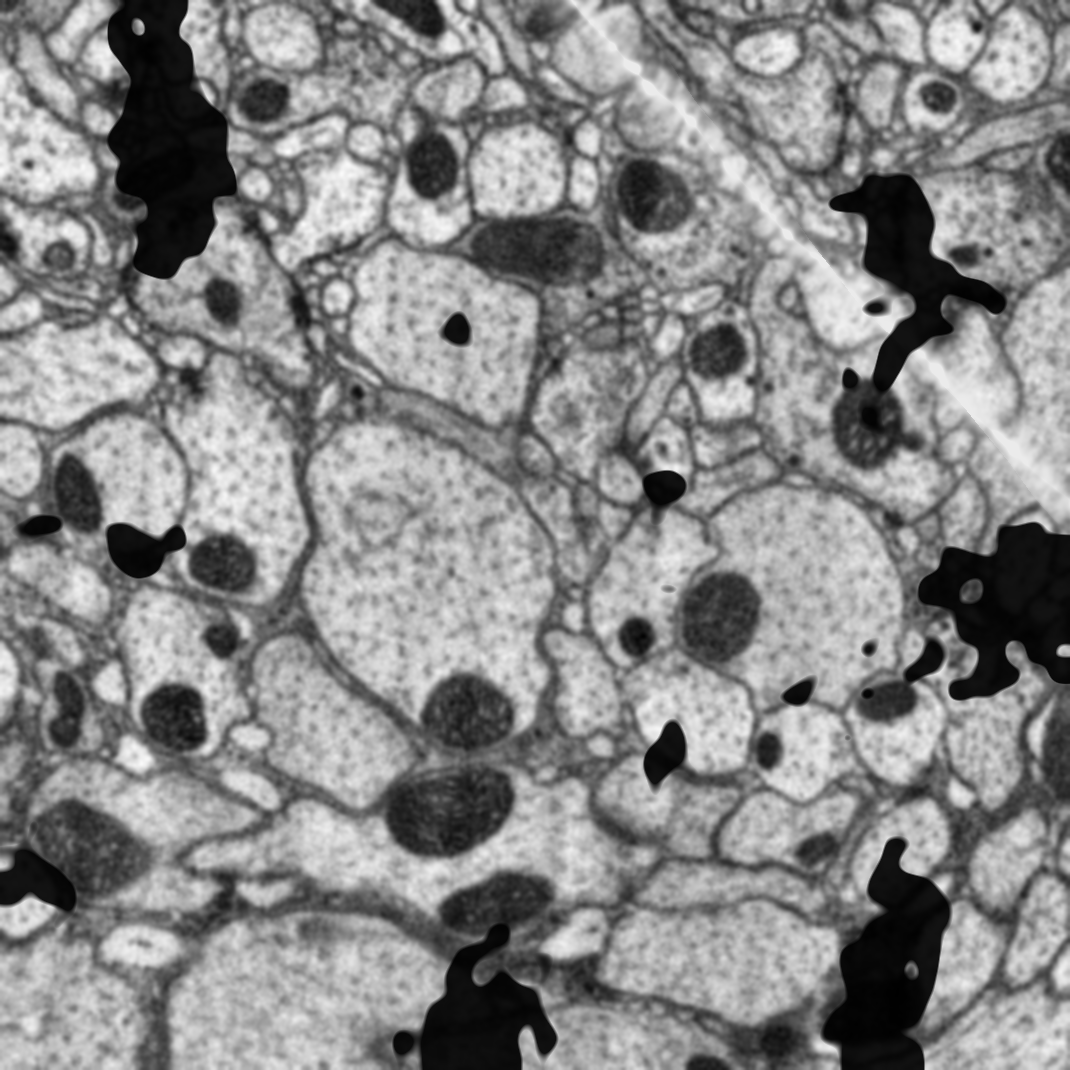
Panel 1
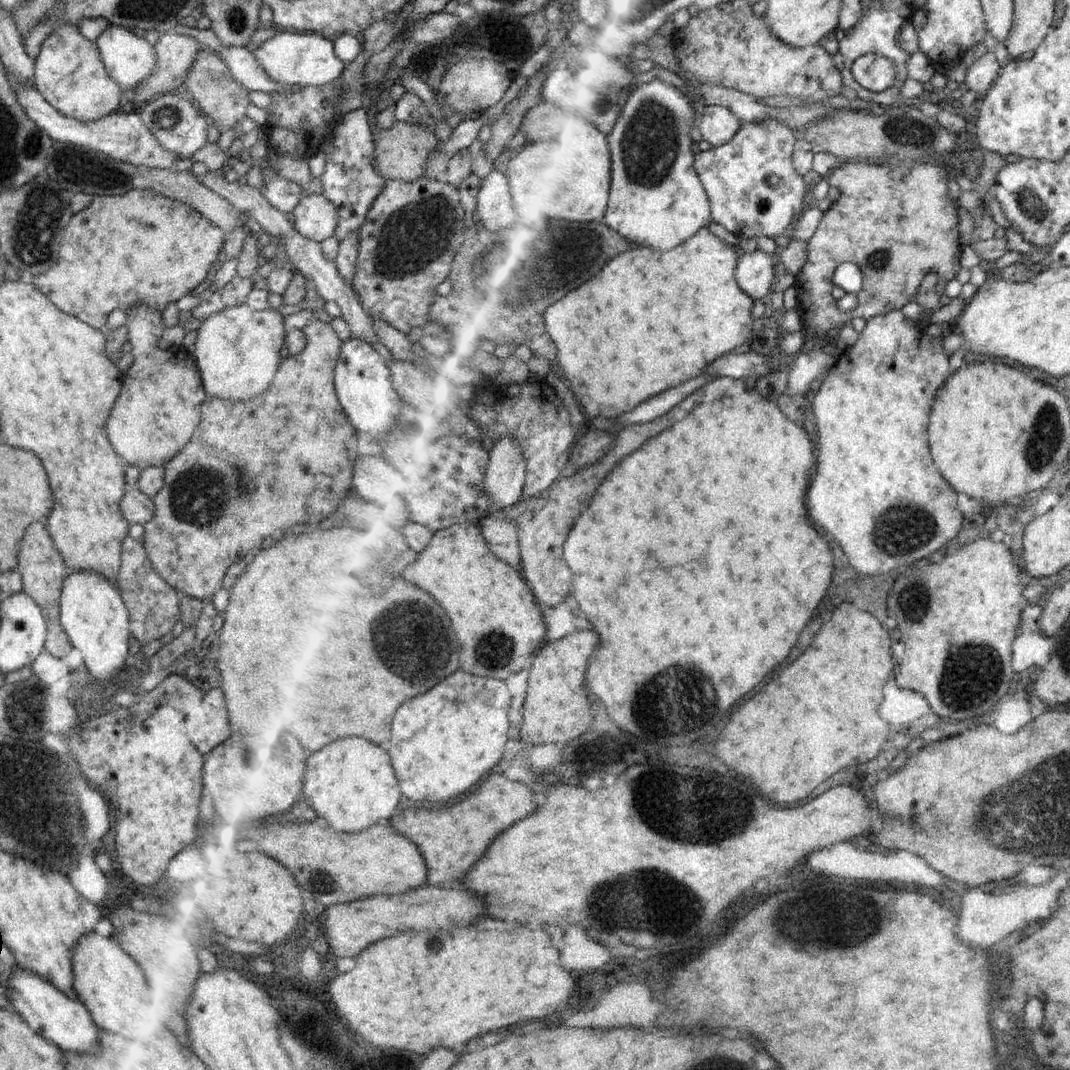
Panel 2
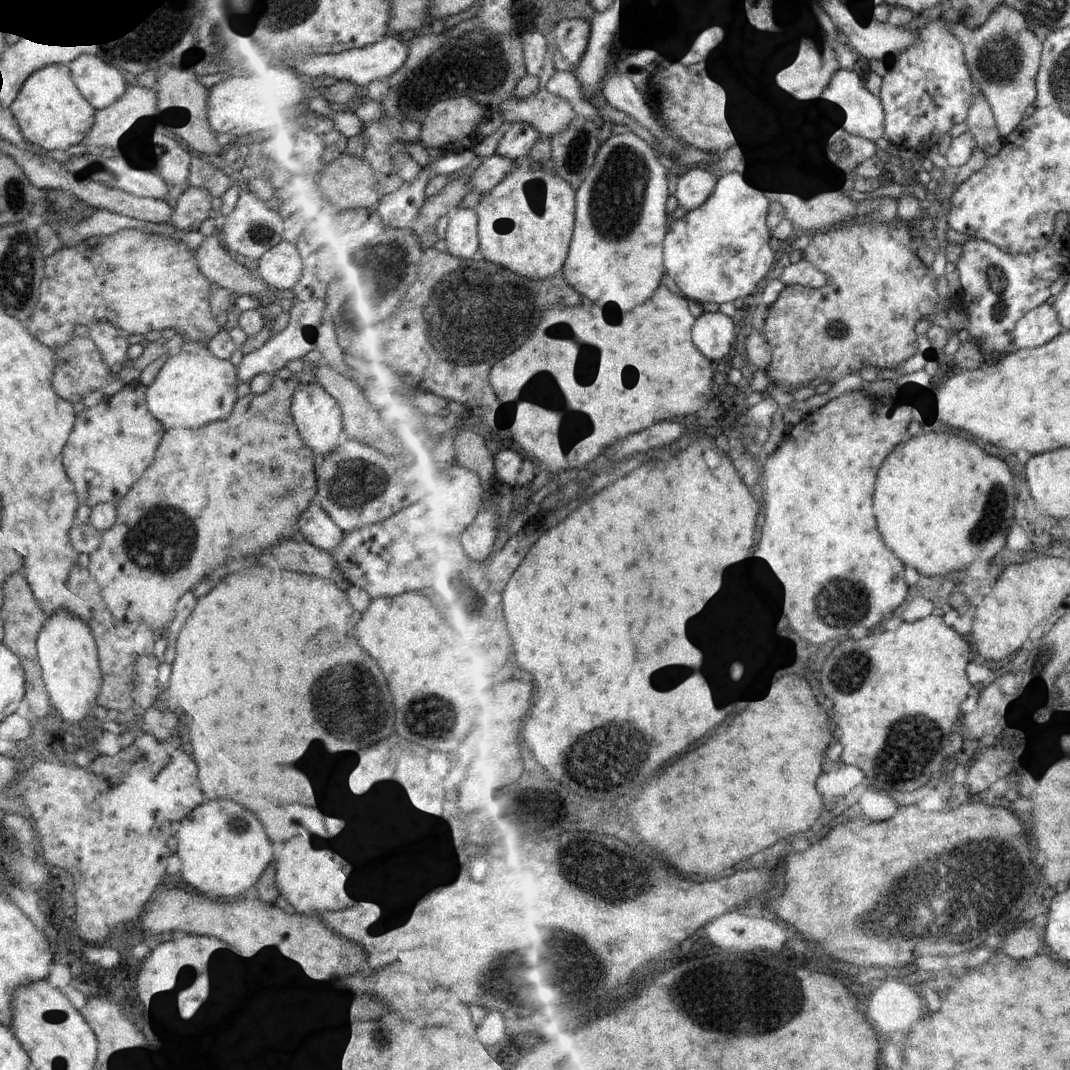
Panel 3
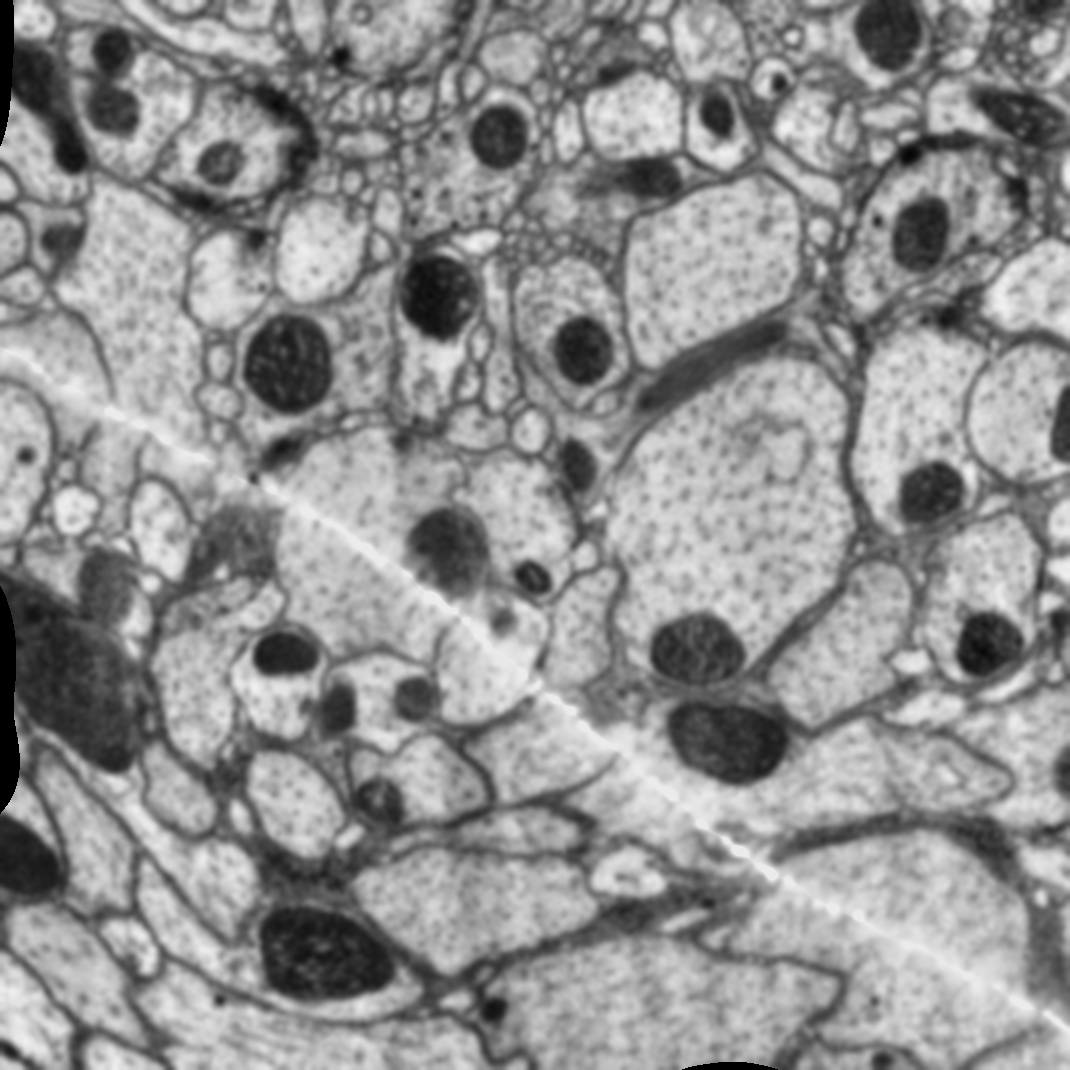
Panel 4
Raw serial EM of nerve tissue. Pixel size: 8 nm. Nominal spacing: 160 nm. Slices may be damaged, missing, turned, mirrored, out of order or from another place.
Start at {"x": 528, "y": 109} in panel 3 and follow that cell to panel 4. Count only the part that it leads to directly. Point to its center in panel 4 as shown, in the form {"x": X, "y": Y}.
{"x": 708, "y": 41}

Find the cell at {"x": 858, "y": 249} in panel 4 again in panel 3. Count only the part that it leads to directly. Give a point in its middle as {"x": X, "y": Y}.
{"x": 877, "y": 289}

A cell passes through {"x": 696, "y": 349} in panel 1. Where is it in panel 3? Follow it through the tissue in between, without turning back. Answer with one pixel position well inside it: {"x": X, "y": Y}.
{"x": 318, "y": 418}

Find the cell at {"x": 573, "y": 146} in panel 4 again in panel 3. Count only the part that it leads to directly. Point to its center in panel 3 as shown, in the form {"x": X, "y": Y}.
{"x": 461, "y": 233}

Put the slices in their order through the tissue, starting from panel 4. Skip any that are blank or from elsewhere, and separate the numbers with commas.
4, 1, 2, 3

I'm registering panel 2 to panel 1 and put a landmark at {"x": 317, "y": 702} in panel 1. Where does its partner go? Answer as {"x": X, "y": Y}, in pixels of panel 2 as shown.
{"x": 822, "y": 682}

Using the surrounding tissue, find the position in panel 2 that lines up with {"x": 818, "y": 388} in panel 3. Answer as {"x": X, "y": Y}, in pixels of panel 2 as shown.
{"x": 866, "y": 314}

